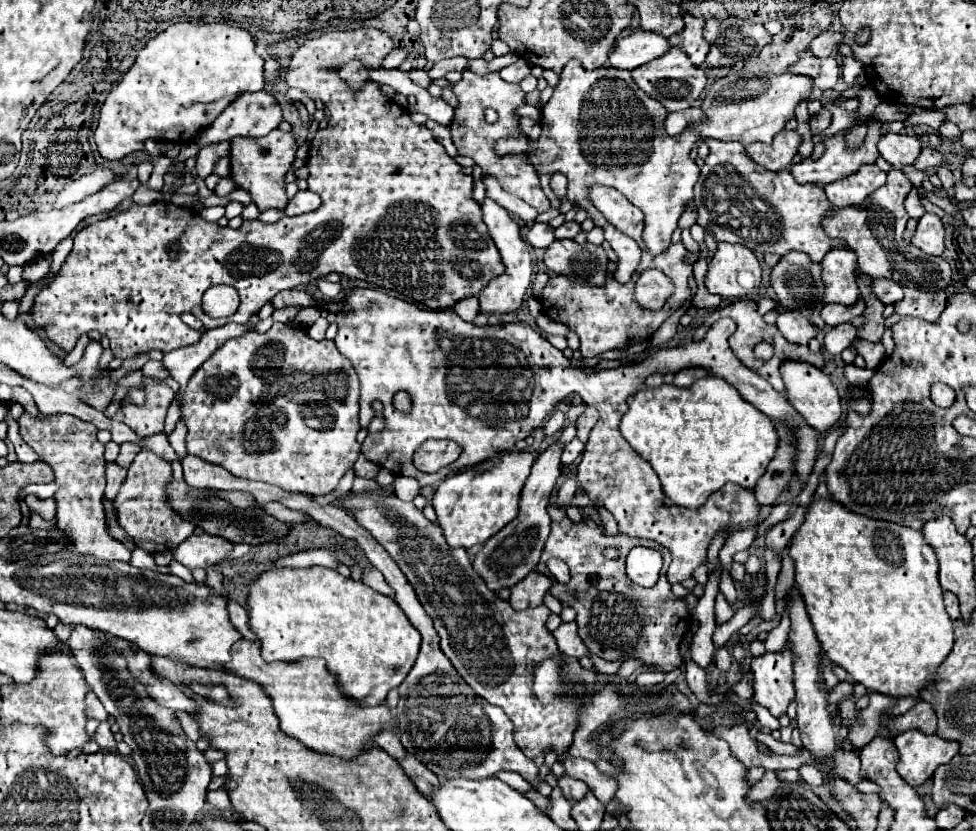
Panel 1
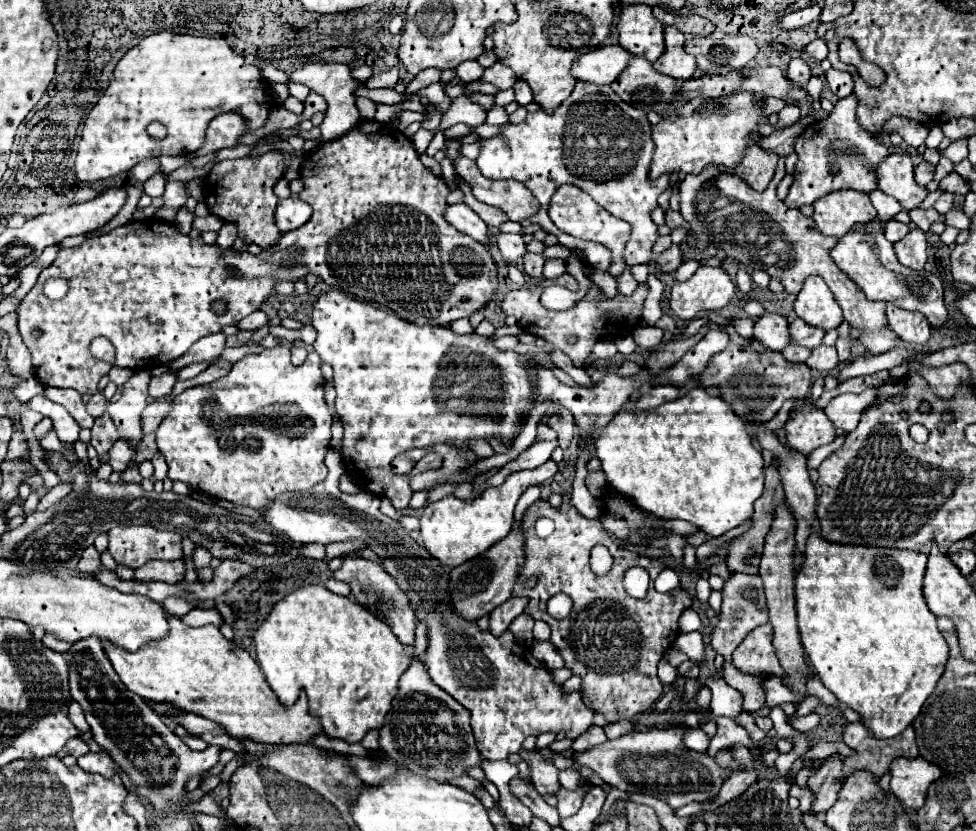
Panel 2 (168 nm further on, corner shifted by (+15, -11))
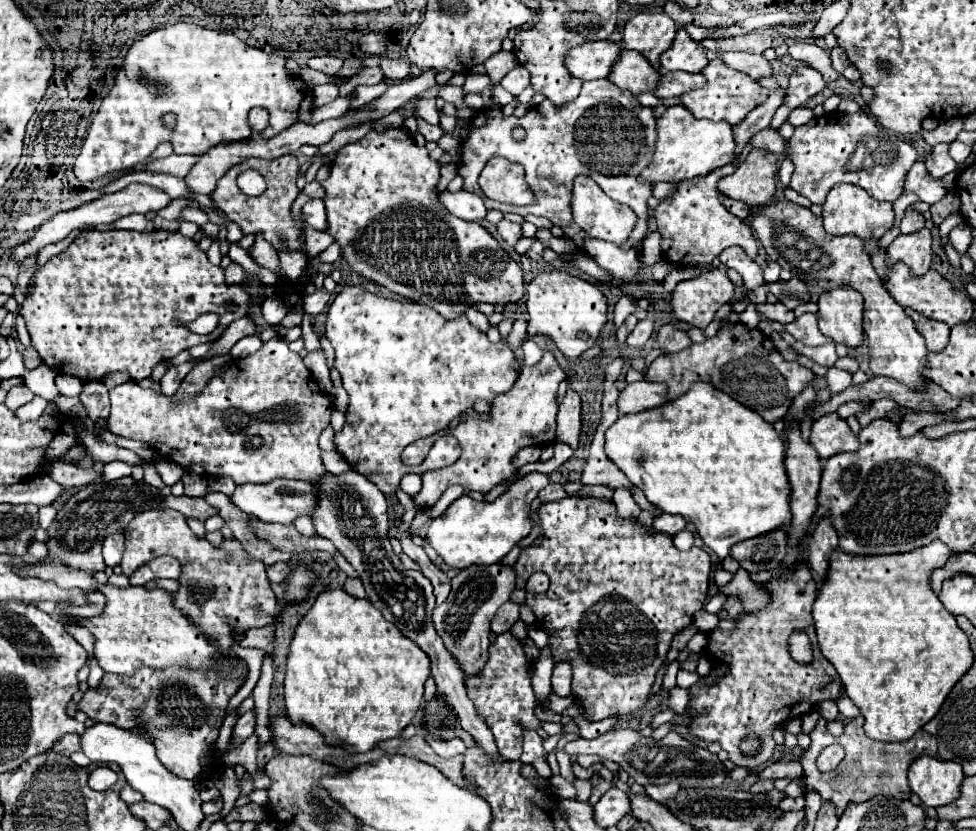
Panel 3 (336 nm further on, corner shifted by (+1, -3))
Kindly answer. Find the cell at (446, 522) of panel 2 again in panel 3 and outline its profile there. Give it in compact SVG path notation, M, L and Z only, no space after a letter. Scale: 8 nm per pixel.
M526 474L516 480L504 494L500 494L494 502L476 502L470 496L462 496L454 500L446 512L432 520L426 540L438 552L438 556L452 568L464 570L468 566L490 566L500 562L520 540L524 540L534 522L530 522L530 506L542 488L548 486L546 474Z

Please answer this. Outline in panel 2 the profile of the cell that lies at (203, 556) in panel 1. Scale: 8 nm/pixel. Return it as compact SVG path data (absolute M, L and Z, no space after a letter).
M150 560L148 564L140 566L134 574L136 580L162 580L168 584L182 582L182 576L186 574L186 562L184 560Z

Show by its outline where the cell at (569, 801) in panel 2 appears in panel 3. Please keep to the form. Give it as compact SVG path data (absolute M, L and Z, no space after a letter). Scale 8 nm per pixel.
M556 750L556 760L560 764L560 774L568 780L568 782L574 782L574 774L572 774L572 762L570 762L570 756L564 752L564 750Z

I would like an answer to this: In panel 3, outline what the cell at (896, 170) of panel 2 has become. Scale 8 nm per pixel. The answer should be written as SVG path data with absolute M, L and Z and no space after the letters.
M920 160L910 168L910 172L906 176L904 190L914 192L922 202L928 202L928 204L936 204L938 200L942 200L948 194L944 182L942 180L934 180L926 172L924 162L920 162Z

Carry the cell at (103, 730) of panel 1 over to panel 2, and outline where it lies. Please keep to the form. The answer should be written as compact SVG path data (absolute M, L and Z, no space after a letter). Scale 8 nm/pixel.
M76 738L76 740L72 740L72 742L68 742L64 748L62 748L62 752L60 752L60 758L62 756L66 756L66 754L72 754L72 756L84 756L88 752L88 744L82 740L82 738Z

